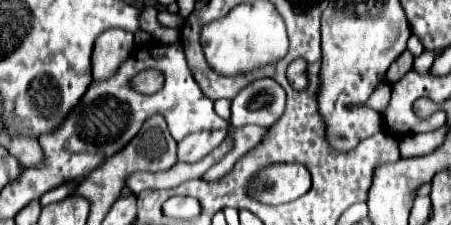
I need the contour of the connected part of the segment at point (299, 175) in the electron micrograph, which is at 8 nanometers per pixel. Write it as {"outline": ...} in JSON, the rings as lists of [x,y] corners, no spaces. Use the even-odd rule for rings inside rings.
{"outline":[[[270,164],[250,183],[248,194],[262,203],[280,205],[300,198],[308,188],[310,172],[302,164]]]}

